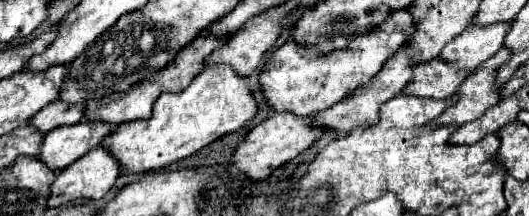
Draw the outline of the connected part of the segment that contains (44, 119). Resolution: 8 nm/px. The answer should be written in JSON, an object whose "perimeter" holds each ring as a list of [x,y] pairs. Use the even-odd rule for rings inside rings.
{"perimeter":[[[56,99],[54,103],[46,105],[40,113],[36,113],[30,123],[36,125],[36,129],[44,129],[44,133],[48,133],[60,125],[80,123],[84,117],[84,107],[86,103],[66,103]]]}

